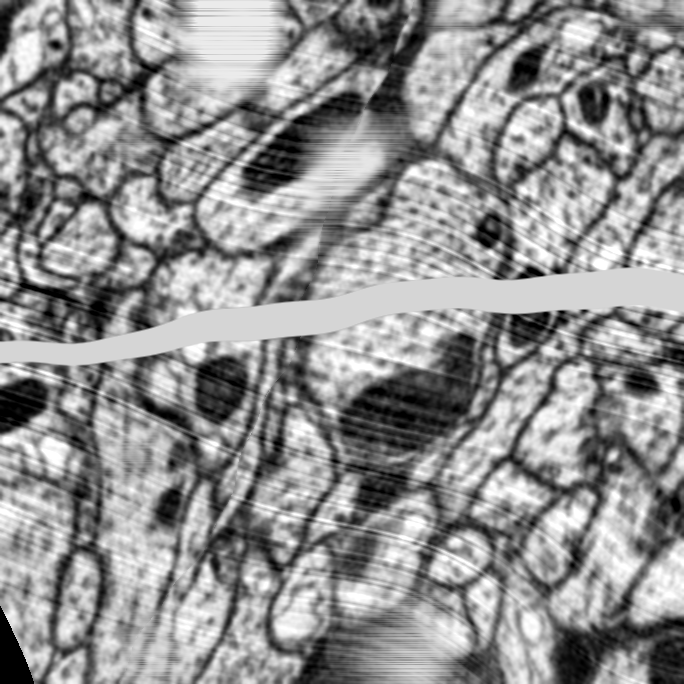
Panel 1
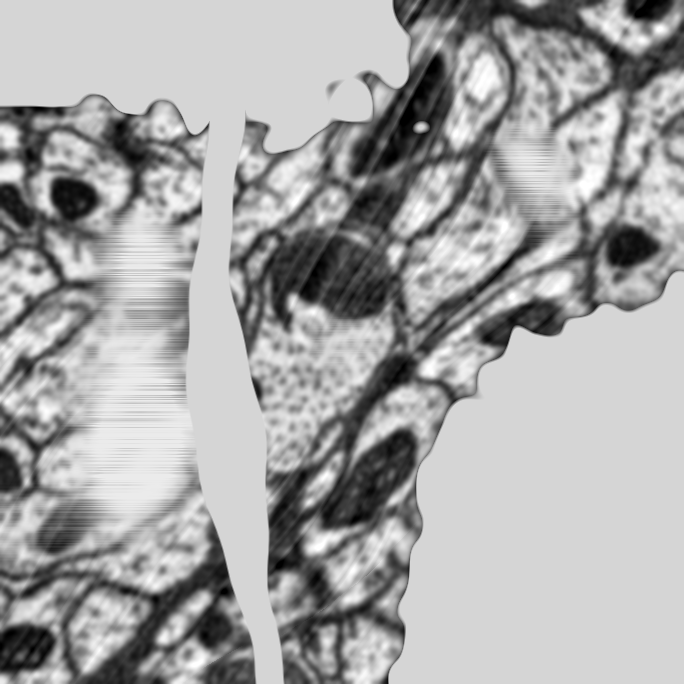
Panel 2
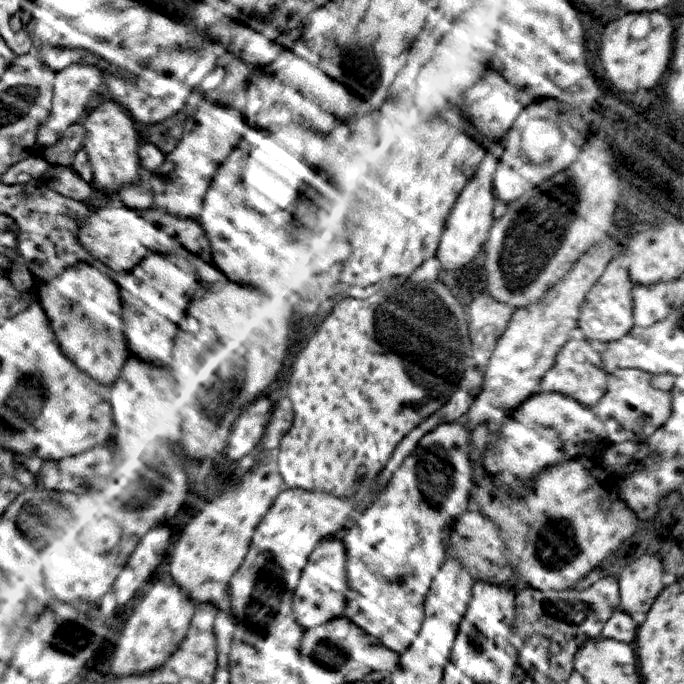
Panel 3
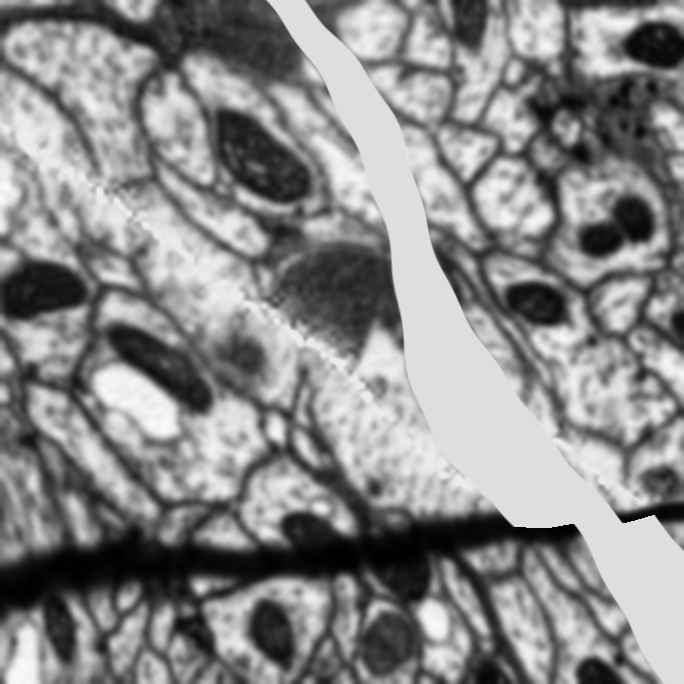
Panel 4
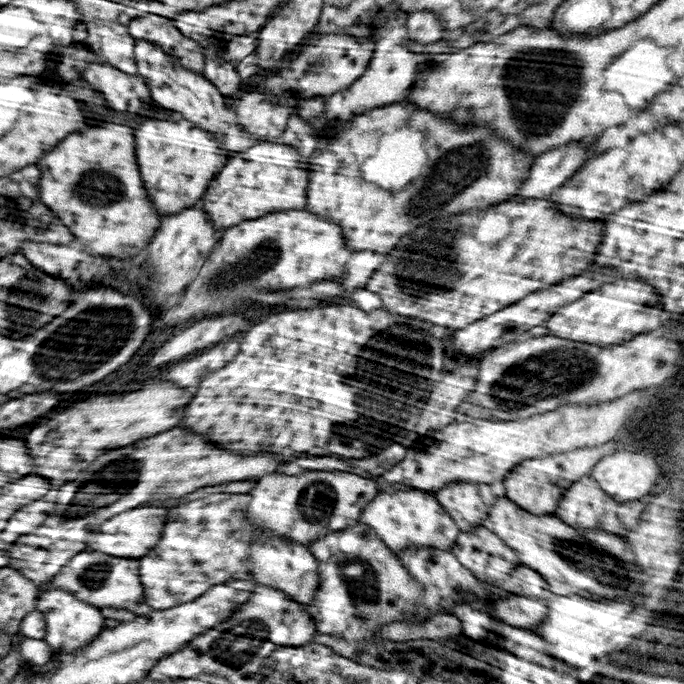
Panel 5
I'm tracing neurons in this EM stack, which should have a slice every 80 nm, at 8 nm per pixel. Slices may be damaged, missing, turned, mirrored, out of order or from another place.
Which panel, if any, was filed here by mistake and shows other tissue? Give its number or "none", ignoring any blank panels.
none

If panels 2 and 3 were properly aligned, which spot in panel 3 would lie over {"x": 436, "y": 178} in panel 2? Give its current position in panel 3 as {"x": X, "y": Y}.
{"x": 479, "y": 225}

